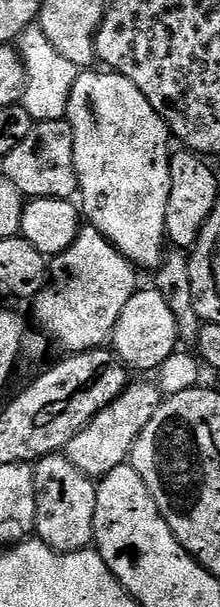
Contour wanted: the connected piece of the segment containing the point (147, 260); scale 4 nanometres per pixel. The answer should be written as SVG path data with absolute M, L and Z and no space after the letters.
M85 70L71 88L67 119L73 128L75 142L75 170L80 199L85 199L83 216L129 259L138 270L161 267L167 255L167 202L171 194L171 133L155 114L155 106L143 98L143 90L112 70Z

